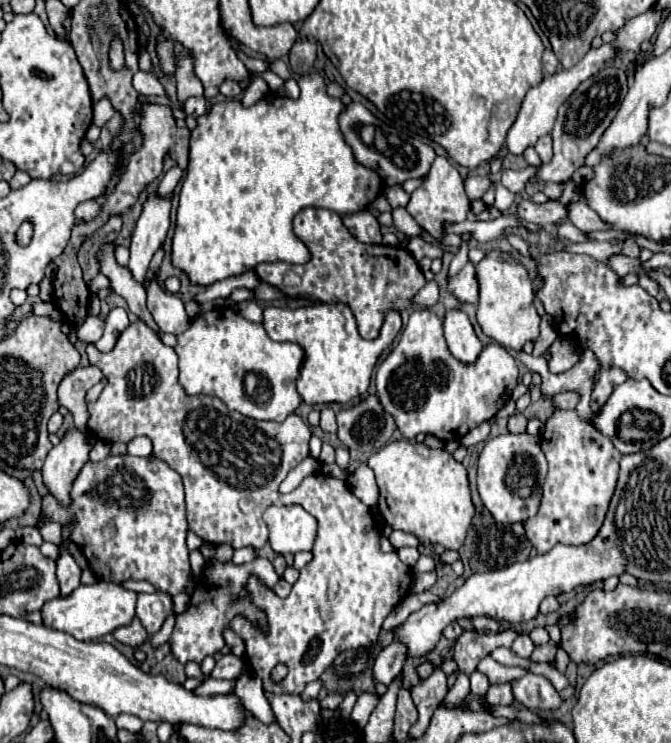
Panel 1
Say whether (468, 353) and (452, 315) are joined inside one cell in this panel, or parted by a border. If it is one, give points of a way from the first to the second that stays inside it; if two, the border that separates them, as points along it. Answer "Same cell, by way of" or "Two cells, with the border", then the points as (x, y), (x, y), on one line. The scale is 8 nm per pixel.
Same cell, by way of (470, 349)

